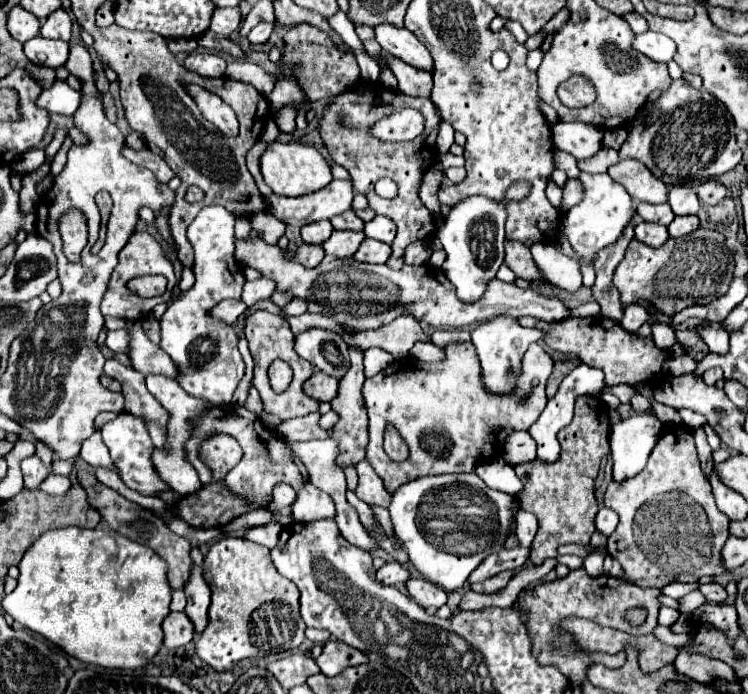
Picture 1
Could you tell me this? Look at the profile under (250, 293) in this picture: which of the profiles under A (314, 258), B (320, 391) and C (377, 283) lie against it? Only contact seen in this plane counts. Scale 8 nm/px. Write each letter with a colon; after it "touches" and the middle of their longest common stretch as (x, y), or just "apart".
A: apart
B: apart
C: touches (271, 279)

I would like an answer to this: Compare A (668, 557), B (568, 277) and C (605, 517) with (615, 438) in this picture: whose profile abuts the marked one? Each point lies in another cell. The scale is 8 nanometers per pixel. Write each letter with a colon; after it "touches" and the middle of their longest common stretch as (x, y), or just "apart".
A: touches (644, 465)
B: apart
C: apart

